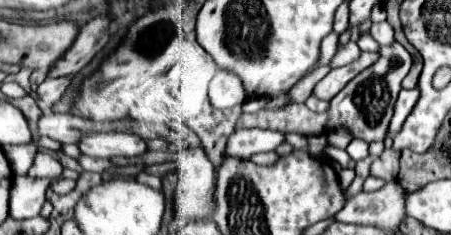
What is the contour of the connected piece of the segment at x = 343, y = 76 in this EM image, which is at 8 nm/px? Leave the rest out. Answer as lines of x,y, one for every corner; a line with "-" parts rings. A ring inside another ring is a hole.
361,52
361,56
357,60
353,60
351,64
341,66
341,68
331,68
331,72
315,84
313,96
317,96
319,100
331,100
345,86
345,82
349,82
349,78
353,78
361,70
369,68
369,64
373,64
375,60
377,60
377,54

